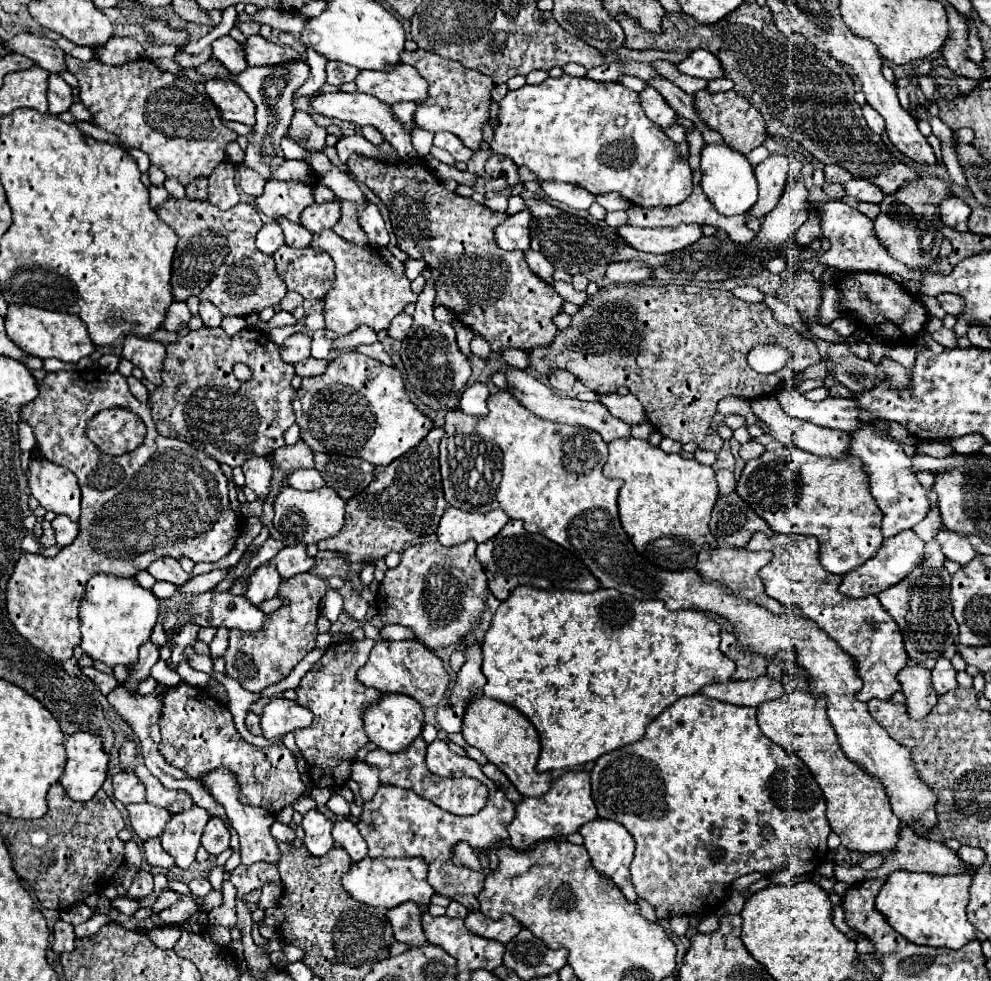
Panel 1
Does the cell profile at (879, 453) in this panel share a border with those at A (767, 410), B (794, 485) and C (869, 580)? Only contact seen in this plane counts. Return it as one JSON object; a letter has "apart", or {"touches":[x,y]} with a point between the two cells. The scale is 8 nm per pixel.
{"A":{"touches":[848,444]},"B":{"touches":[870,491]},"C":{"touches":[897,533]}}

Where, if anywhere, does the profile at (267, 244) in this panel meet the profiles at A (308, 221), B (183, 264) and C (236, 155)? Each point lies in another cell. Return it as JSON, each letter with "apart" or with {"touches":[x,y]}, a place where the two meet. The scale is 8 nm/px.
{"A":"apart","B":{"touches":[256,244]},"C":"apart"}

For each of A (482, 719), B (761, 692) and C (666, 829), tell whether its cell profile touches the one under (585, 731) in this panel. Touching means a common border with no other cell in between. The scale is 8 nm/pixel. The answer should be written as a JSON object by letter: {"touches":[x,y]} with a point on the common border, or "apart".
{"A":{"touches":[532,725]},"B":{"touches":[714,683]},"C":{"touches":[648,725]}}

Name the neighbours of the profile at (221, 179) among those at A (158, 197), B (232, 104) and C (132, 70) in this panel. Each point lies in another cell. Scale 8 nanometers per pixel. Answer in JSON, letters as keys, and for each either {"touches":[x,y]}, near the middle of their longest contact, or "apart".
{"A":"apart","B":"apart","C":{"touches":[217,167]}}

